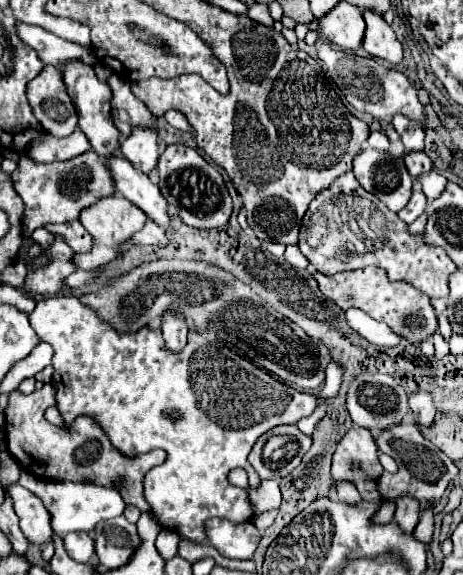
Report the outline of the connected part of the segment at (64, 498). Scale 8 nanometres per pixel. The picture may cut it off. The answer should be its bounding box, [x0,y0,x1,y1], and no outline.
[19,470,125,538]

